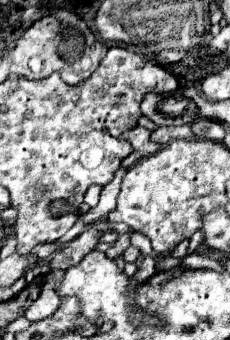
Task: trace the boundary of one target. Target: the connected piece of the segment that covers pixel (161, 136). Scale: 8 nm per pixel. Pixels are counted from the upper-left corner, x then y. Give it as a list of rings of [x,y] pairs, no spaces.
[[[180,124],[180,126],[160,126],[152,132],[152,140],[154,142],[160,142],[160,144],[168,144],[172,140],[178,140],[178,138],[196,138],[190,130],[188,124]]]

